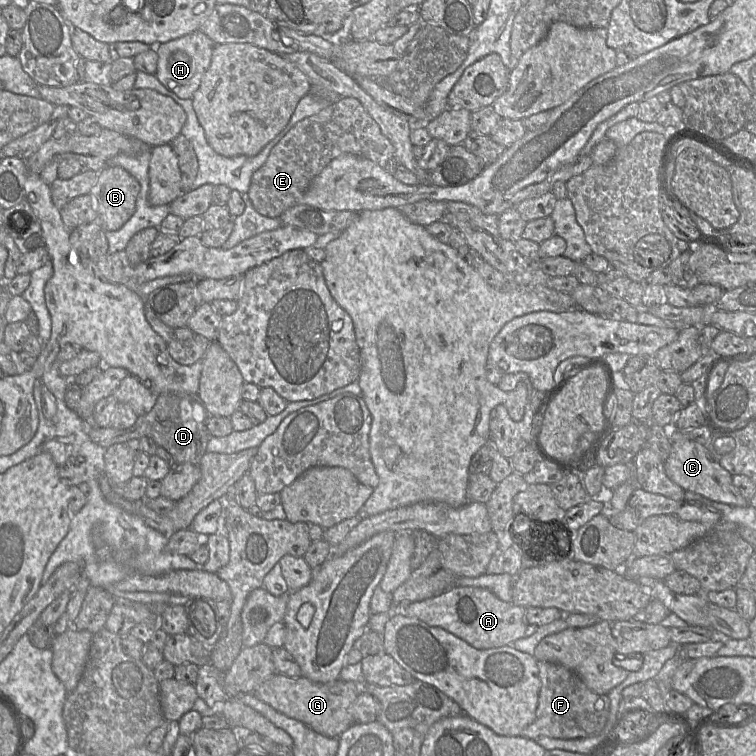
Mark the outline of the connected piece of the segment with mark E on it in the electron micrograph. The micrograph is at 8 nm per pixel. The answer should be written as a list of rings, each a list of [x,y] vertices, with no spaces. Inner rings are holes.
[[[340,97],[327,108],[293,126],[272,148],[266,162],[253,174],[246,197],[261,215],[279,218],[289,208],[303,203],[304,194],[313,178],[331,160],[342,154],[353,154],[369,159],[383,168],[388,159],[394,155],[394,147],[390,140],[382,134],[376,121],[366,111],[362,103],[354,97]]]

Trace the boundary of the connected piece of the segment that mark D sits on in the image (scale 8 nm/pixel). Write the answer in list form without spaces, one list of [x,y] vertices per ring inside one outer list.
[[[164,392],[158,395],[154,407],[138,417],[134,425],[126,429],[113,427],[92,427],[88,429],[90,439],[108,448],[116,443],[125,443],[132,439],[147,436],[156,444],[167,450],[175,464],[192,463],[200,465],[201,458],[207,452],[207,444],[212,436],[207,428],[209,414],[198,394],[183,392]]]

